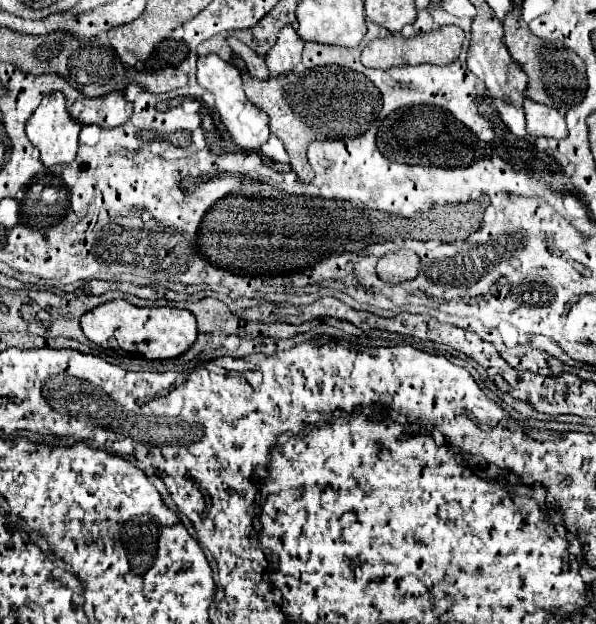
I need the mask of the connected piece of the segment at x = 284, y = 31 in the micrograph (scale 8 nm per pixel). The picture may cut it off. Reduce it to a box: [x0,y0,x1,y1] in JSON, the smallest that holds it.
[265,26,305,76]

